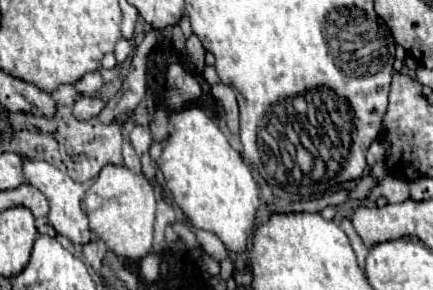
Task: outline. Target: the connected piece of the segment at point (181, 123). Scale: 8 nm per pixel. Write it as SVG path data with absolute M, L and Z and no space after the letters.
M200 107L172 111L168 115L168 137L160 159L166 187L188 221L198 229L216 233L230 251L244 251L248 235L254 229L260 191L250 167L232 149L218 125Z

